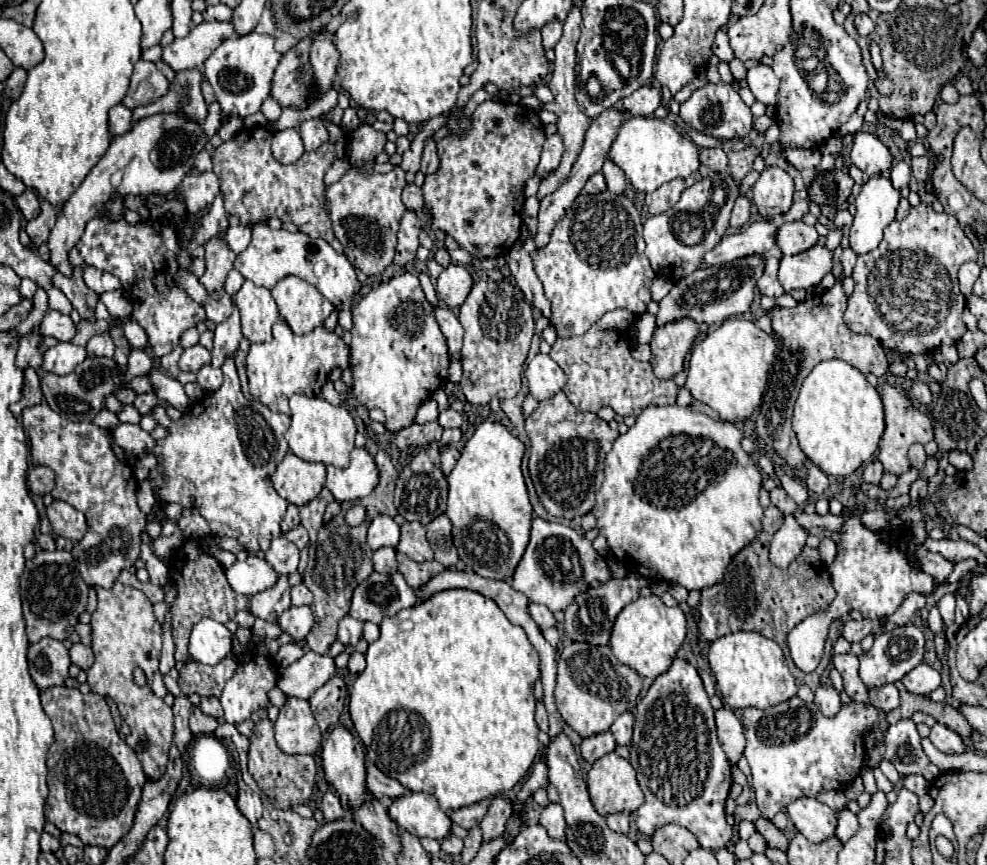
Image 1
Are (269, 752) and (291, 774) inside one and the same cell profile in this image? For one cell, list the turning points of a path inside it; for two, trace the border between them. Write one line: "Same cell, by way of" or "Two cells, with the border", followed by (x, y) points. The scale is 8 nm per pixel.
Same cell, by way of (280, 765)

